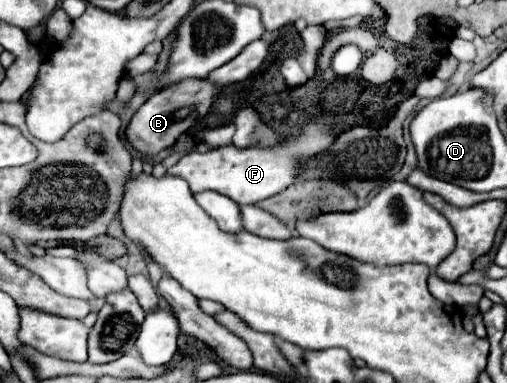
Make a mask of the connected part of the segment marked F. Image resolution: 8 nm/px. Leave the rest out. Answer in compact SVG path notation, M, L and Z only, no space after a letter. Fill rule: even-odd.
M310 122L300 130L300 134L286 136L274 146L248 148L248 150L226 146L218 150L208 150L204 154L190 152L176 166L168 168L168 174L176 174L184 178L190 184L192 194L204 190L216 190L216 192L224 192L236 204L256 204L294 184L304 162L330 150L334 142L336 142L336 134L328 124Z

